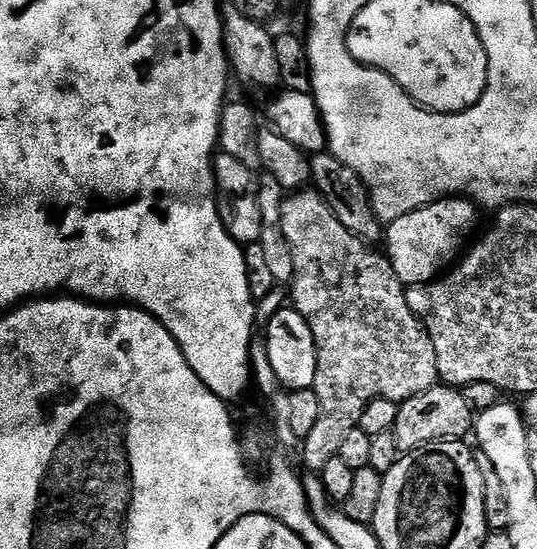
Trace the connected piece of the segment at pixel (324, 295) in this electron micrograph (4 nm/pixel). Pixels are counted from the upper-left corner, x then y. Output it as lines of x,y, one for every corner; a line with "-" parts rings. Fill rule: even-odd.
294,190
283,199
282,209
280,210
280,226
284,226
284,238
288,238
288,246
292,250
292,266
294,267
294,278
288,285
288,291
292,299
292,307
308,322
312,330
312,338
316,342
316,378
314,379
314,393
320,402
320,418
316,418
316,426
312,434
308,434
306,440
301,441
302,456
306,459
306,464
310,470
320,470
324,462
329,462
332,457
338,455
342,440
348,434
348,430
358,427
360,414
373,400
393,400
401,402
412,398
416,394
424,394
424,390
435,387
439,383
438,367
436,366
436,346
432,346
432,338
422,327
422,321
412,310
406,301
406,288
400,282
400,278
392,270
389,259
381,251
375,250
365,240
356,238
352,230
344,230
332,214
332,210
324,203
321,196
314,190

